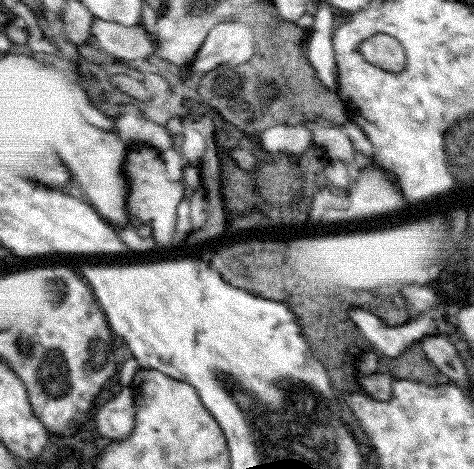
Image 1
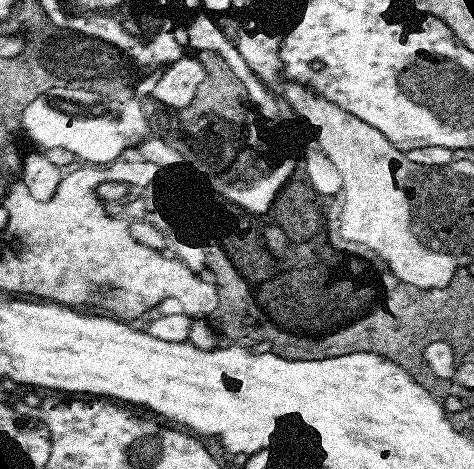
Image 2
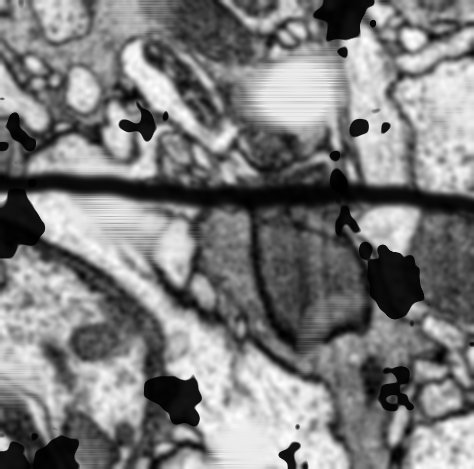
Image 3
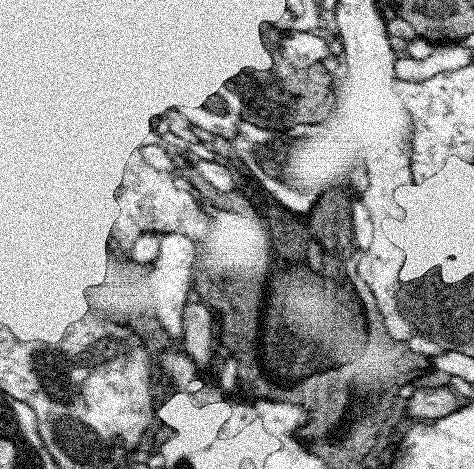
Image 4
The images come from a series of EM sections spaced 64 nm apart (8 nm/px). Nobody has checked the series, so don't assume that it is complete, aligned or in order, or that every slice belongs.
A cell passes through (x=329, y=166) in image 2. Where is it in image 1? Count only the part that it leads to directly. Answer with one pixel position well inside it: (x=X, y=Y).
(x=338, y=175)

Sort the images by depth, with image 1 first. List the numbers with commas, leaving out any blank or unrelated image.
1, 2, 3, 4

